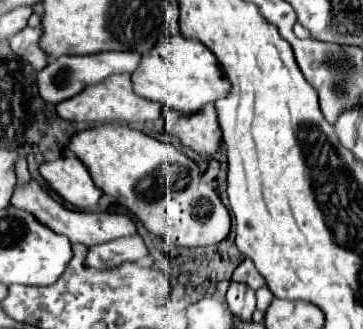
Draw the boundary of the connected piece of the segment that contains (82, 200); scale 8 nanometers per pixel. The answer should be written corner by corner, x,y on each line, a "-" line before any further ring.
59,158
39,166
45,182
69,204
81,210
95,210
101,190
93,184
89,170
75,158

